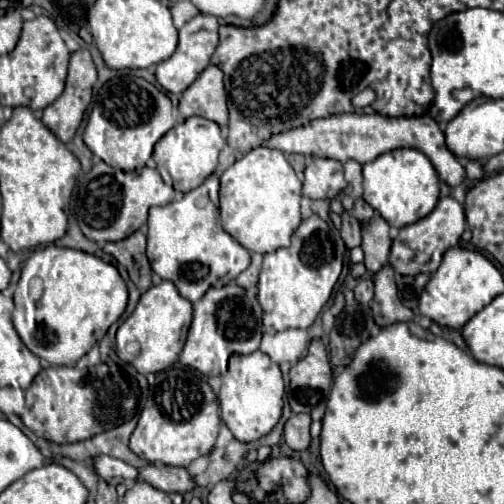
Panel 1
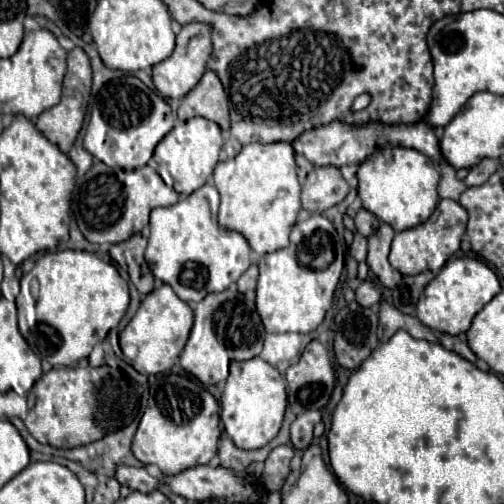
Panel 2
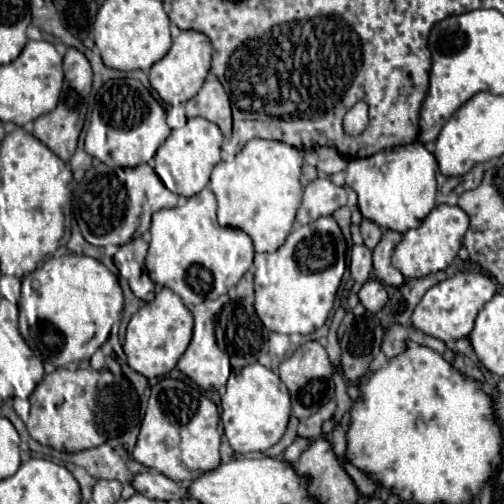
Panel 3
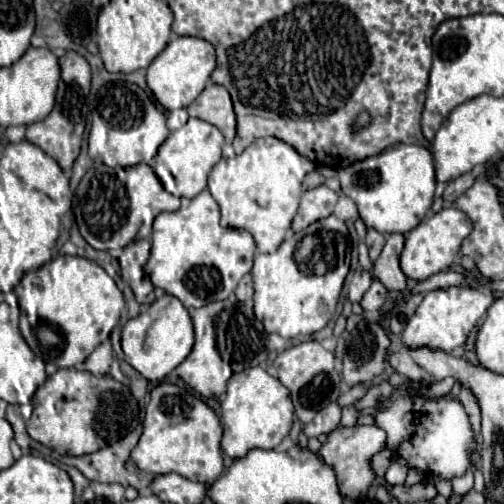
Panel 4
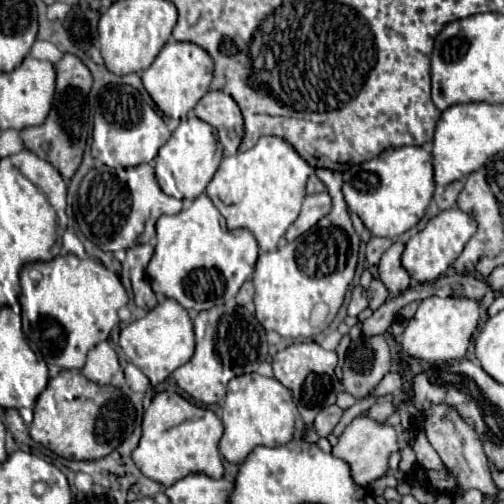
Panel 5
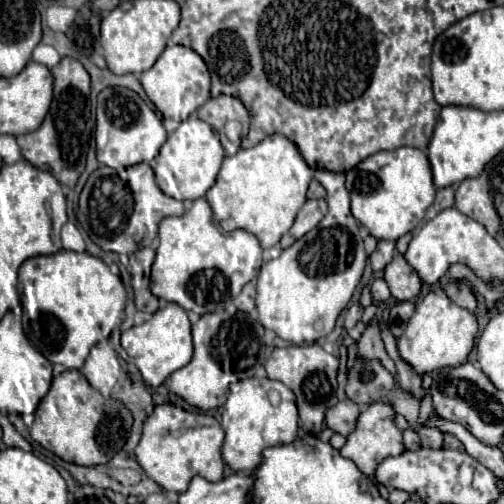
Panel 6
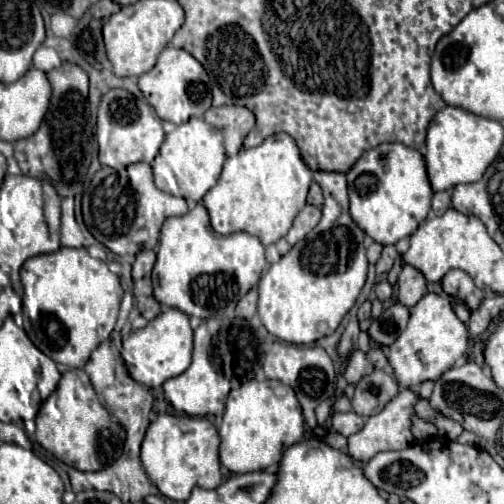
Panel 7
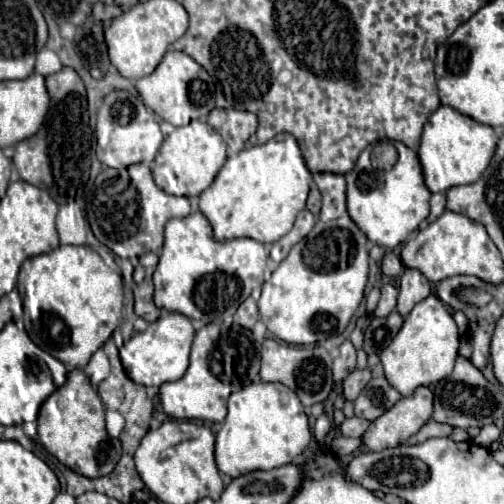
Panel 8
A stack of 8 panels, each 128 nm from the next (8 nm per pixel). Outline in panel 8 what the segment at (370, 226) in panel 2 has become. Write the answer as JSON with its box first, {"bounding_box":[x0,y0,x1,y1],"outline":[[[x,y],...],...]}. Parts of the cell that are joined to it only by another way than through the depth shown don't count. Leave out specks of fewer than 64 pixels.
{"bounding_box":[380,252,404,278],"outline":[[[386,252],[384,258],[382,258],[380,268],[390,278],[396,278],[396,276],[400,276],[404,272],[404,264],[402,264],[402,260],[400,260],[400,256],[396,252]]]}

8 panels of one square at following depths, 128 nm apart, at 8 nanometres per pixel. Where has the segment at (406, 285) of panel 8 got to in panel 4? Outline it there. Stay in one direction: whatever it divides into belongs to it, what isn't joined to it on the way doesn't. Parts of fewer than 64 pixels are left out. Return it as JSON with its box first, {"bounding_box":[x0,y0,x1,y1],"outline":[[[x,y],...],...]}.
{"bounding_box":[372,234,406,292],"outline":[[[388,234],[382,254],[378,256],[378,260],[374,262],[374,268],[372,268],[372,276],[378,278],[388,290],[396,290],[396,292],[406,290],[406,276],[400,268],[402,248],[404,248],[404,236]]]}

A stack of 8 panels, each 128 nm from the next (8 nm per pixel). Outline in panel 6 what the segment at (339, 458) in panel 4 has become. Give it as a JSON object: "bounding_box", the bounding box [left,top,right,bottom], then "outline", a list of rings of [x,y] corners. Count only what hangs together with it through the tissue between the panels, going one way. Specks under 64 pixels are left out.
{"bounding_box":[340,402,404,478],"outline":[[[374,402],[374,404],[366,406],[356,420],[356,428],[348,434],[346,444],[340,448],[340,454],[344,458],[350,458],[360,468],[360,472],[364,472],[370,478],[374,476],[376,468],[380,466],[380,460],[384,460],[388,456],[398,456],[404,452],[402,450],[402,430],[394,426],[392,416],[394,416],[394,410],[386,402]]]}

